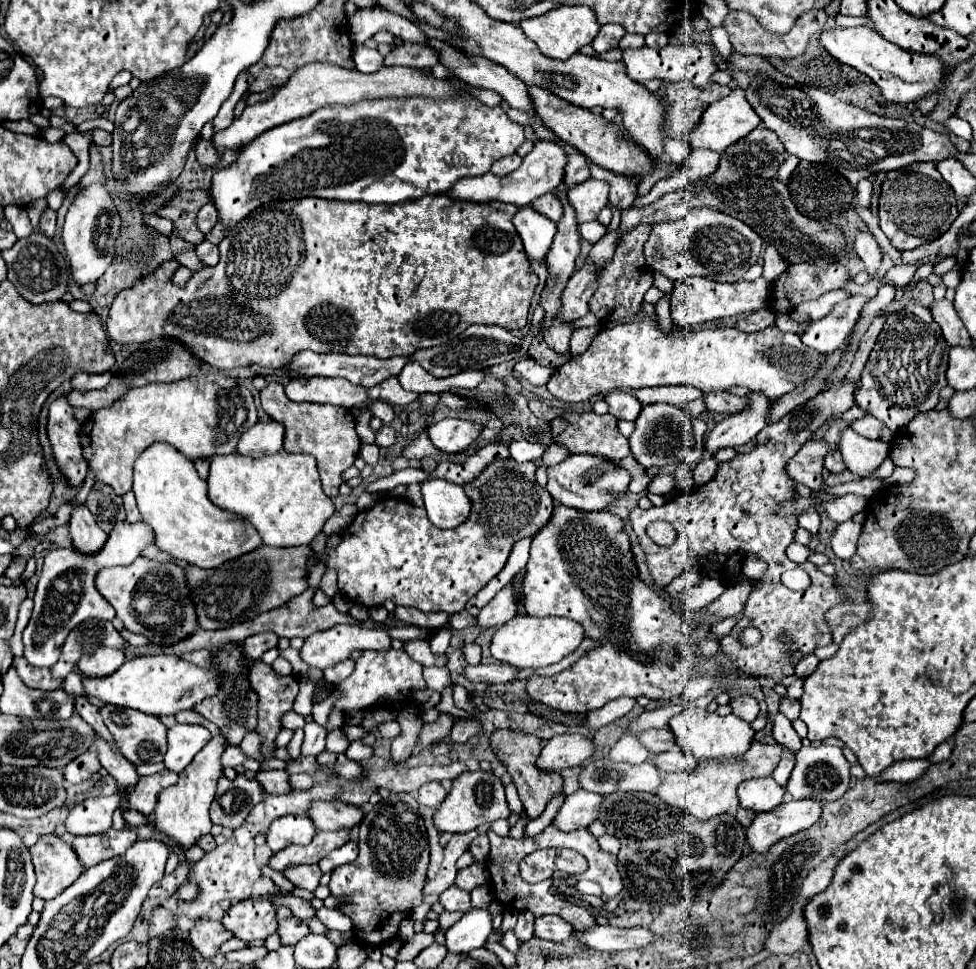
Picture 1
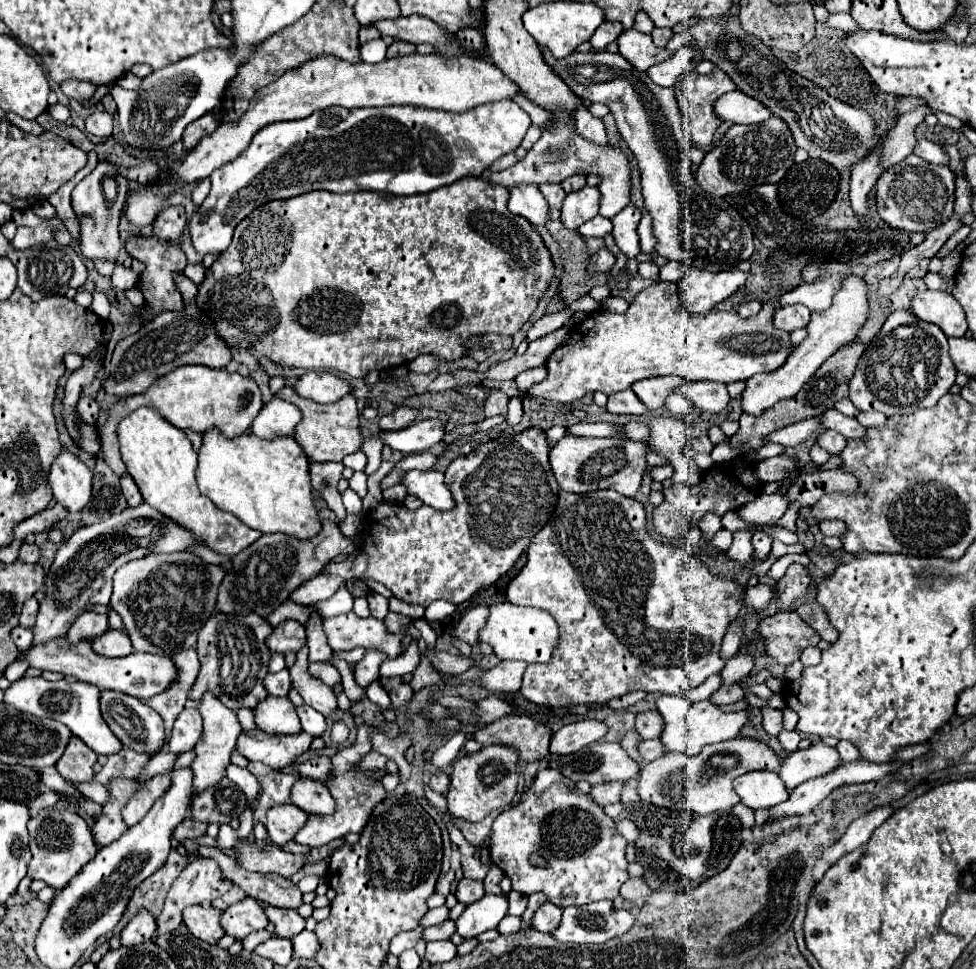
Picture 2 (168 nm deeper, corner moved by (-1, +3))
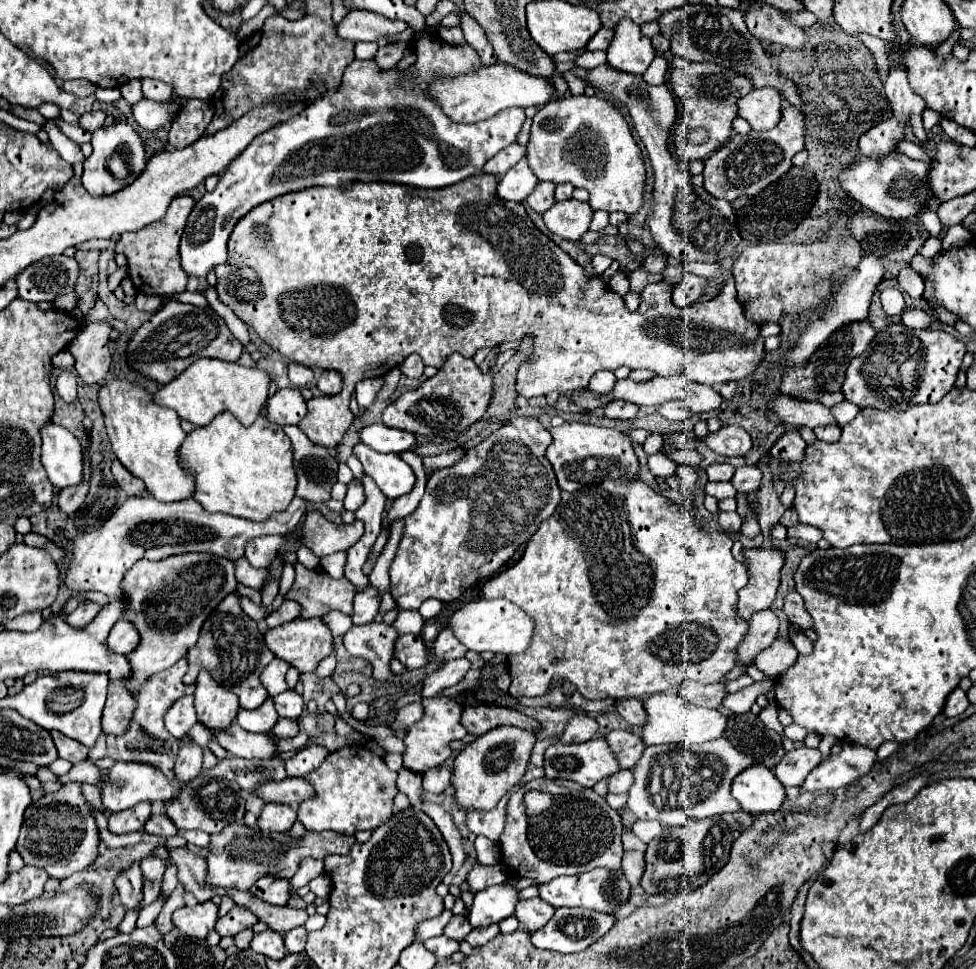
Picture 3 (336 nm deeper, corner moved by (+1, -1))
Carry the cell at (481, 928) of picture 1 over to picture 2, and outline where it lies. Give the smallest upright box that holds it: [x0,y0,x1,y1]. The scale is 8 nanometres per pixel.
[456,894,508,938]

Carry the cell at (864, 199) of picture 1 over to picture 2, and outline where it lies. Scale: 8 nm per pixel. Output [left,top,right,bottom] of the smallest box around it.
[884,108,930,168]

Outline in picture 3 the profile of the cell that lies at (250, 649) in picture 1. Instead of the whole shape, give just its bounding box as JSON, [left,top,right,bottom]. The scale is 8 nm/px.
[264,618,332,672]

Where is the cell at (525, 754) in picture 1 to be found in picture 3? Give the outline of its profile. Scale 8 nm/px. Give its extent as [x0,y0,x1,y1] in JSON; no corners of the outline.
[460,706,542,736]

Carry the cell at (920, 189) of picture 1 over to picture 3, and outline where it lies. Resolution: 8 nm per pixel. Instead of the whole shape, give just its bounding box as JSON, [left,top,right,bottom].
[840,152,936,220]

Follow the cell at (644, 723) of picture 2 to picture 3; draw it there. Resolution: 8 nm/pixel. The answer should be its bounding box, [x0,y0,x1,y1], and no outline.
[618,698,646,730]

